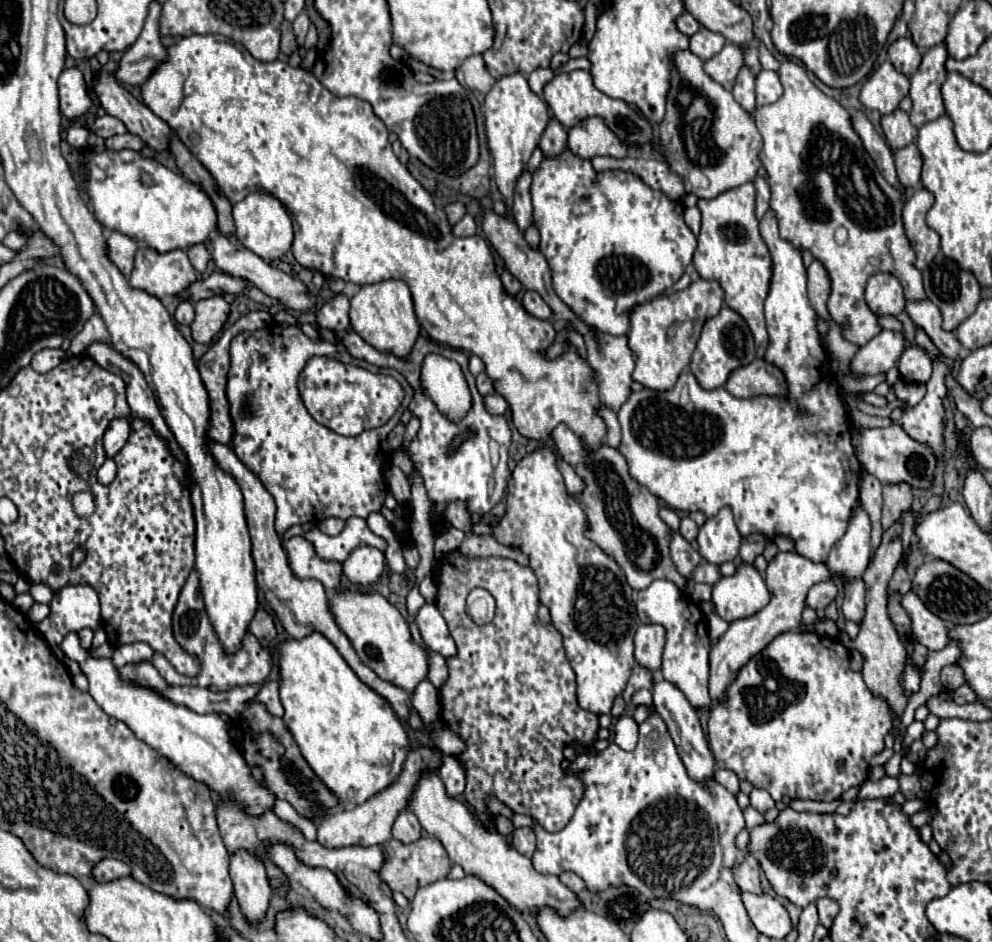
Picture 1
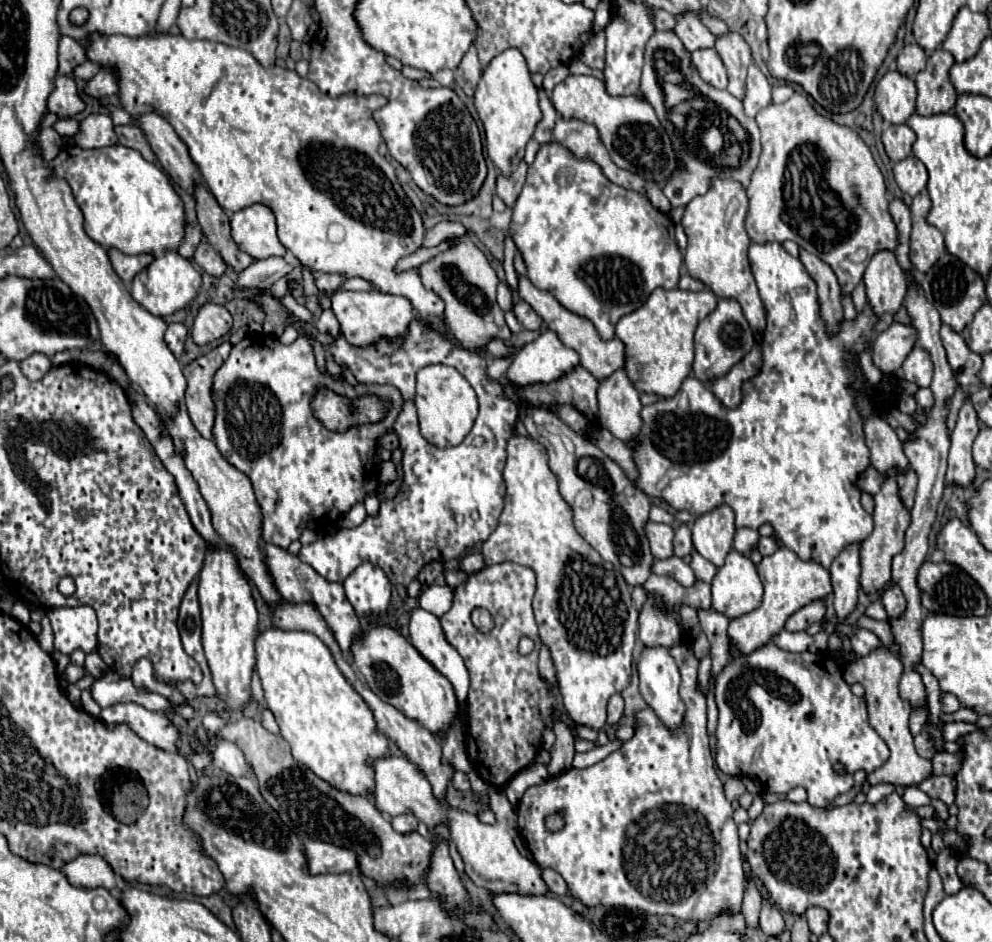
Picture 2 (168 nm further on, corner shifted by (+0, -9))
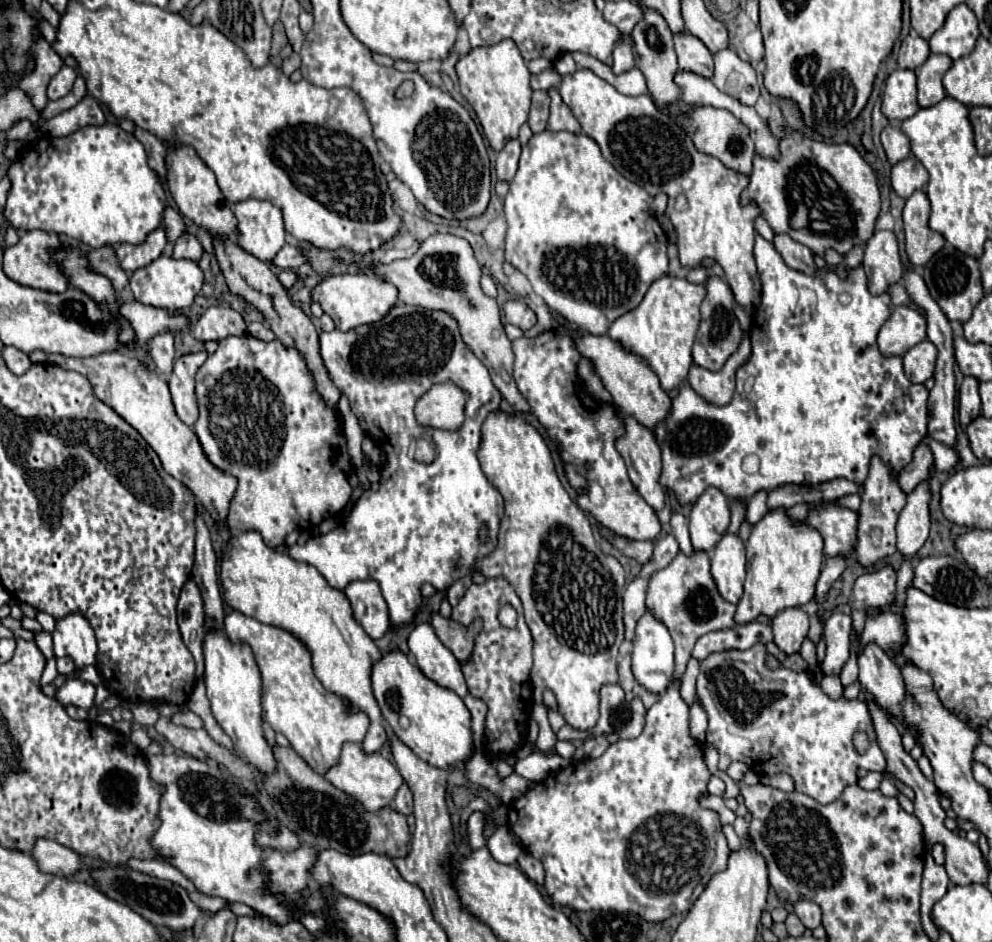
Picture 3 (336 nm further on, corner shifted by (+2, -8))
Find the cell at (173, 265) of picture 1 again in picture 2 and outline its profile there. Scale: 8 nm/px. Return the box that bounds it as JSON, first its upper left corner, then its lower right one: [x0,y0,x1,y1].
[132,251,202,317]

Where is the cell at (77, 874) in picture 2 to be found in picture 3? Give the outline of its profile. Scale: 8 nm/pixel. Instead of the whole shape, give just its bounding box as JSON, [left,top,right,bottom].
[32,838,84,878]

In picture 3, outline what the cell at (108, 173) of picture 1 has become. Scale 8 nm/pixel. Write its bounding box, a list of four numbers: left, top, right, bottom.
[6,124,166,248]

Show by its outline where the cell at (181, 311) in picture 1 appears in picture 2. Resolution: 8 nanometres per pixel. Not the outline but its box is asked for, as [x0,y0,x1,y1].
[164,323,186,357]

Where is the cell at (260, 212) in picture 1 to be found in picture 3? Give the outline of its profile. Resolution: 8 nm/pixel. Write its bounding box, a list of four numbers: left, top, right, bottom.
[234,198,286,262]

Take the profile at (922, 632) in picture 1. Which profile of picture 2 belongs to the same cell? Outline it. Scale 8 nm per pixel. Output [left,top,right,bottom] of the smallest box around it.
[880,585,904,617]

